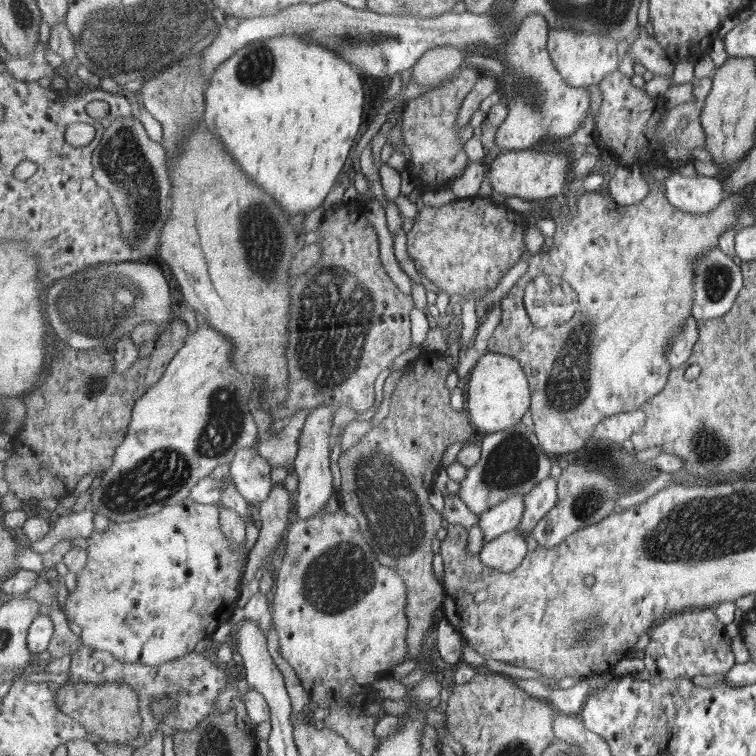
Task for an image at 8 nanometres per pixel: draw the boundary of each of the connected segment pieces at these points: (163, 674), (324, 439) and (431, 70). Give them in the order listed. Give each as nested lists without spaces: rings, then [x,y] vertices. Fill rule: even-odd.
[[[82,646],[71,657],[71,676],[69,683],[81,683],[85,681],[88,683],[106,683],[106,682],[119,682],[125,683],[137,693],[139,693],[139,708],[141,718],[143,718],[143,724],[141,726],[142,734],[135,740],[135,742],[128,742],[128,745],[136,751],[137,749],[146,746],[150,743],[150,740],[157,732],[157,726],[159,720],[155,718],[153,714],[153,708],[151,708],[151,700],[163,700],[163,698],[171,698],[175,692],[187,692],[187,694],[193,694],[191,698],[179,698],[177,696],[177,702],[179,702],[179,728],[181,731],[191,731],[195,727],[199,726],[199,723],[205,719],[205,717],[216,714],[215,699],[221,690],[229,685],[227,679],[227,672],[223,668],[217,668],[215,666],[215,659],[211,662],[203,656],[202,653],[191,652],[183,656],[182,658],[173,660],[172,662],[163,664],[162,666],[146,666],[145,664],[130,664],[117,660],[114,654],[105,650],[94,650],[93,648]]]
[[[319,406],[311,411],[299,438],[300,450],[294,462],[298,487],[296,495],[296,514],[300,519],[308,519],[319,514],[329,506],[335,491],[333,472],[331,472],[331,451],[329,450],[329,431],[333,422],[335,408]]]
[[[439,45],[427,49],[412,66],[412,75],[419,86],[432,86],[457,74],[463,64],[461,46]]]

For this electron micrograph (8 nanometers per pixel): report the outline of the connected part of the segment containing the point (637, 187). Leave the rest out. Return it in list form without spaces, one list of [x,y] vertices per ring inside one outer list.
[[[637,163],[617,165],[612,179],[606,181],[606,188],[611,196],[626,207],[640,203],[650,194],[649,184],[641,174],[641,166]]]

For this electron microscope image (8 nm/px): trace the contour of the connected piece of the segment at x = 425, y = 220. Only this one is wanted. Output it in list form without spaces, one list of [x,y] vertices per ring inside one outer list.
[[[467,197],[441,205],[424,206],[414,218],[414,224],[408,232],[408,253],[421,272],[435,286],[449,294],[451,300],[464,302],[469,295],[473,300],[483,300],[489,290],[493,290],[509,268],[521,260],[528,251],[525,244],[525,233],[528,225],[522,213],[515,212],[505,204],[495,204],[488,197]]]

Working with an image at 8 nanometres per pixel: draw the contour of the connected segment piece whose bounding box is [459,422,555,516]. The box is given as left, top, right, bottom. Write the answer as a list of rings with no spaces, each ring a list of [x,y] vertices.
[[[522,422],[507,430],[486,435],[481,448],[481,460],[466,471],[459,496],[477,516],[513,496],[531,492],[541,481],[551,476],[555,463],[554,456],[543,450],[536,430],[531,430]]]

